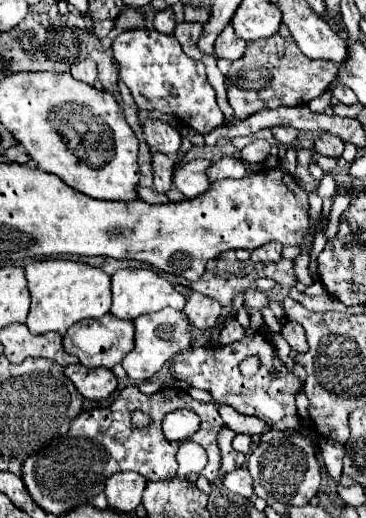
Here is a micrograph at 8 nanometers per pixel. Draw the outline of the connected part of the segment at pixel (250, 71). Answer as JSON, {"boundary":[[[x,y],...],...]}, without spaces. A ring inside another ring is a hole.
{"boundary":[[[273,34],[269,38],[259,38],[247,42],[245,54],[231,64],[225,78],[227,98],[237,118],[247,118],[251,112],[261,108],[277,106],[301,106],[309,100],[321,96],[335,80],[339,66],[323,60],[307,58],[291,38]]]}

